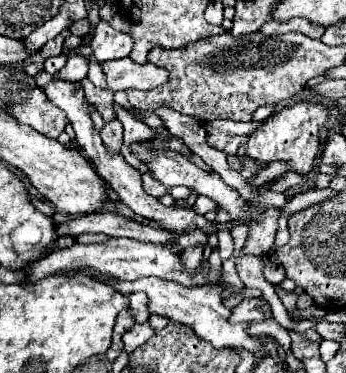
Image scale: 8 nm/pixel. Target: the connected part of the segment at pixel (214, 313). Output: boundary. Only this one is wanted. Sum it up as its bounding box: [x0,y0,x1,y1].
[104,277,267,357]

